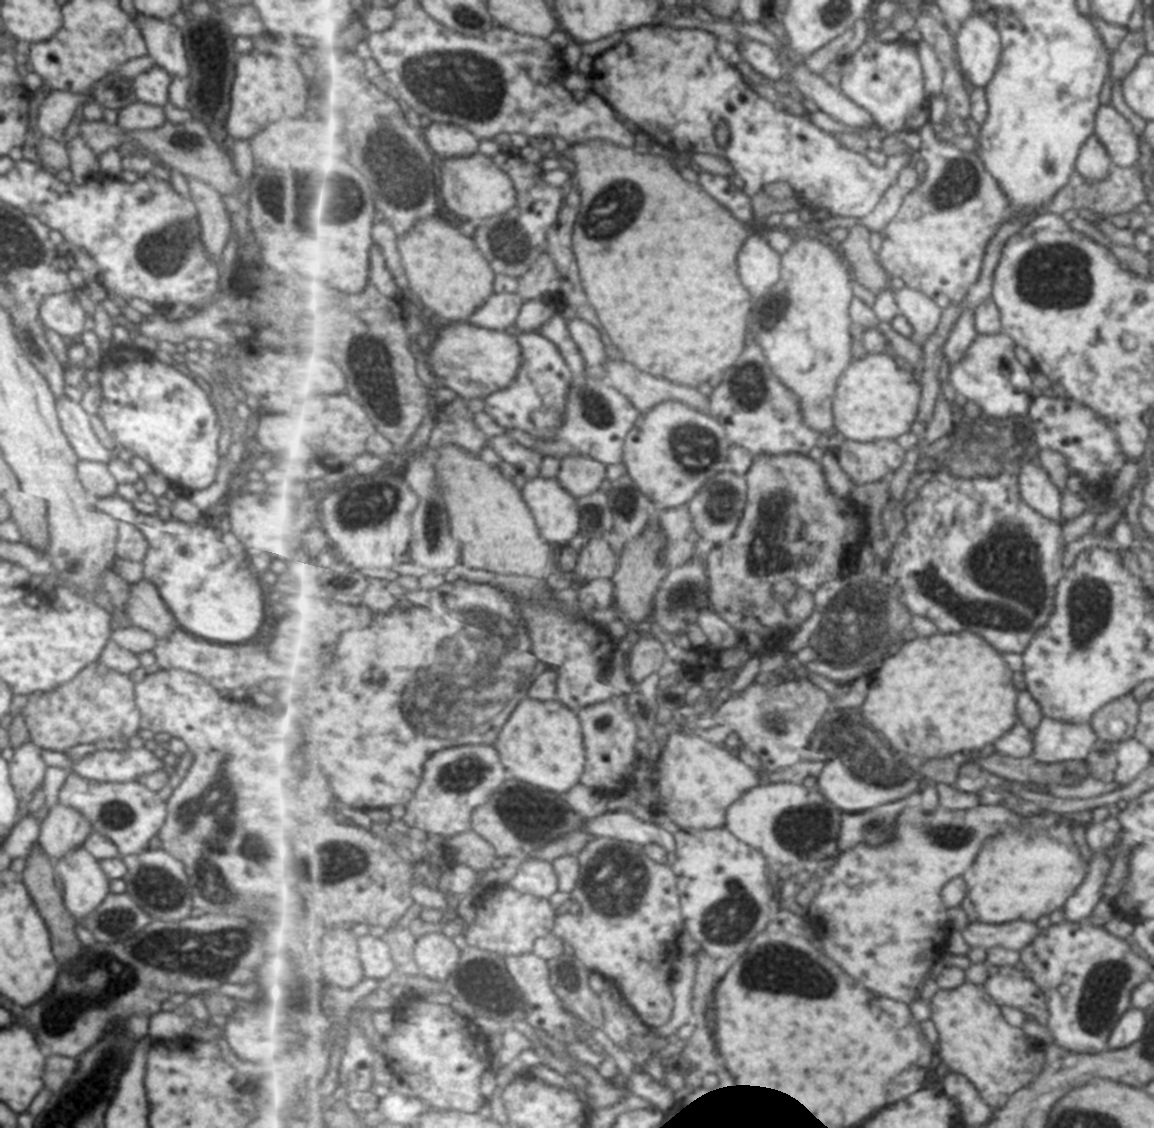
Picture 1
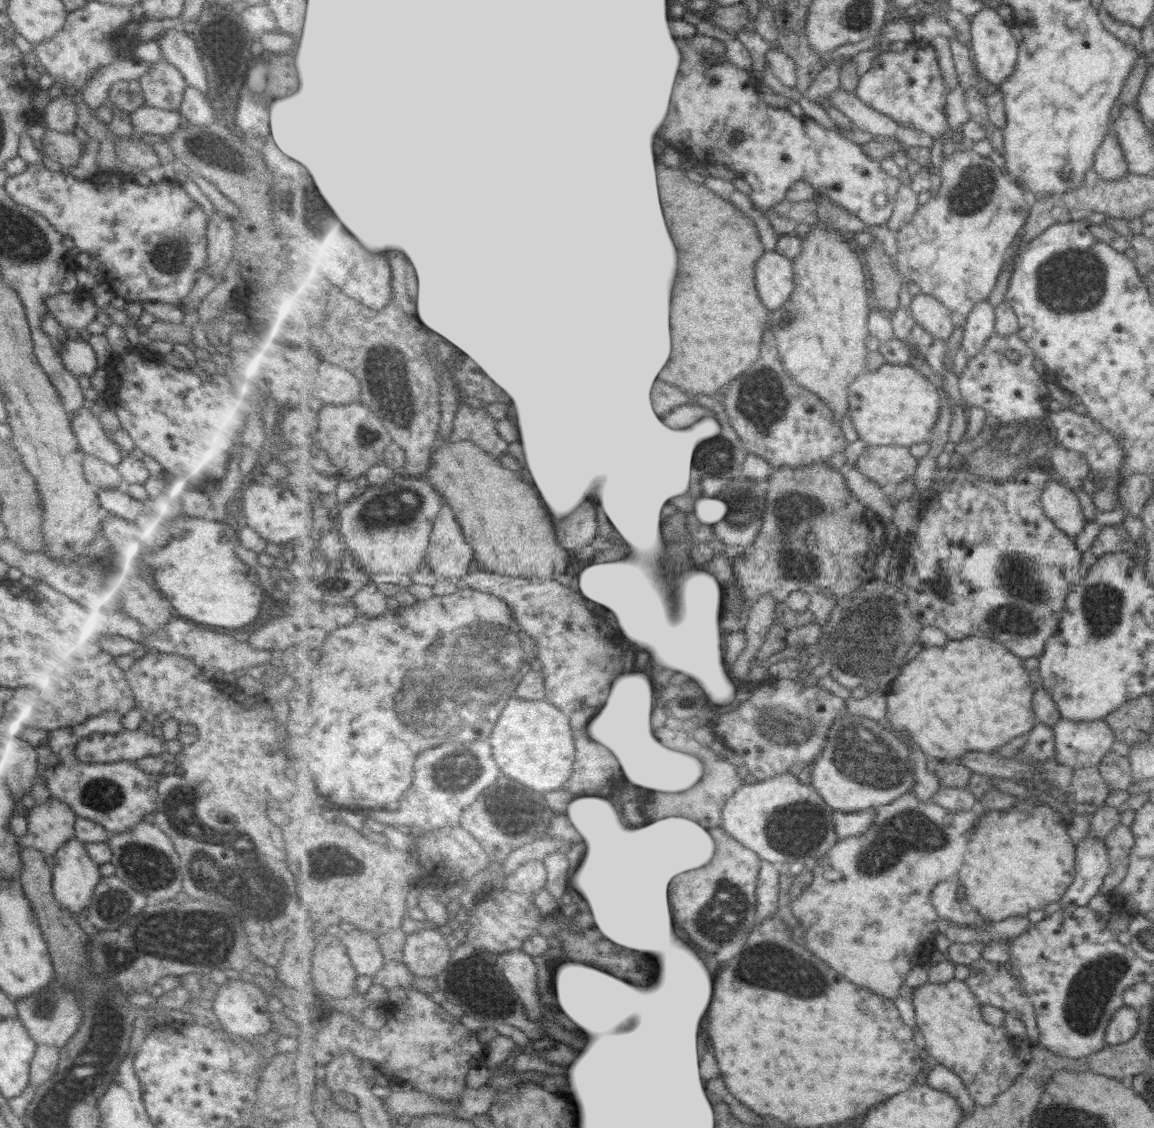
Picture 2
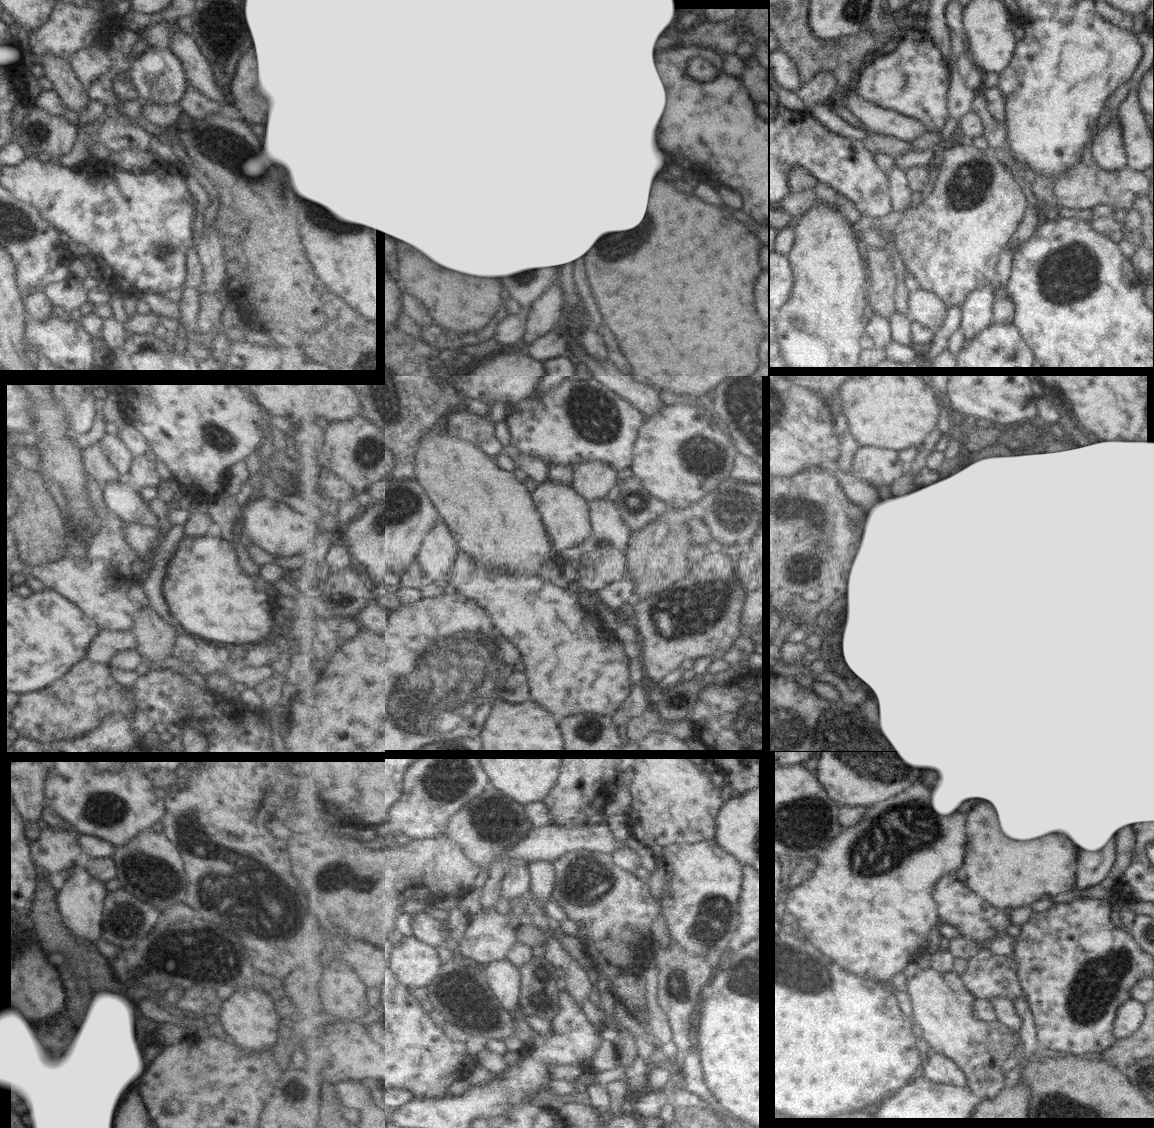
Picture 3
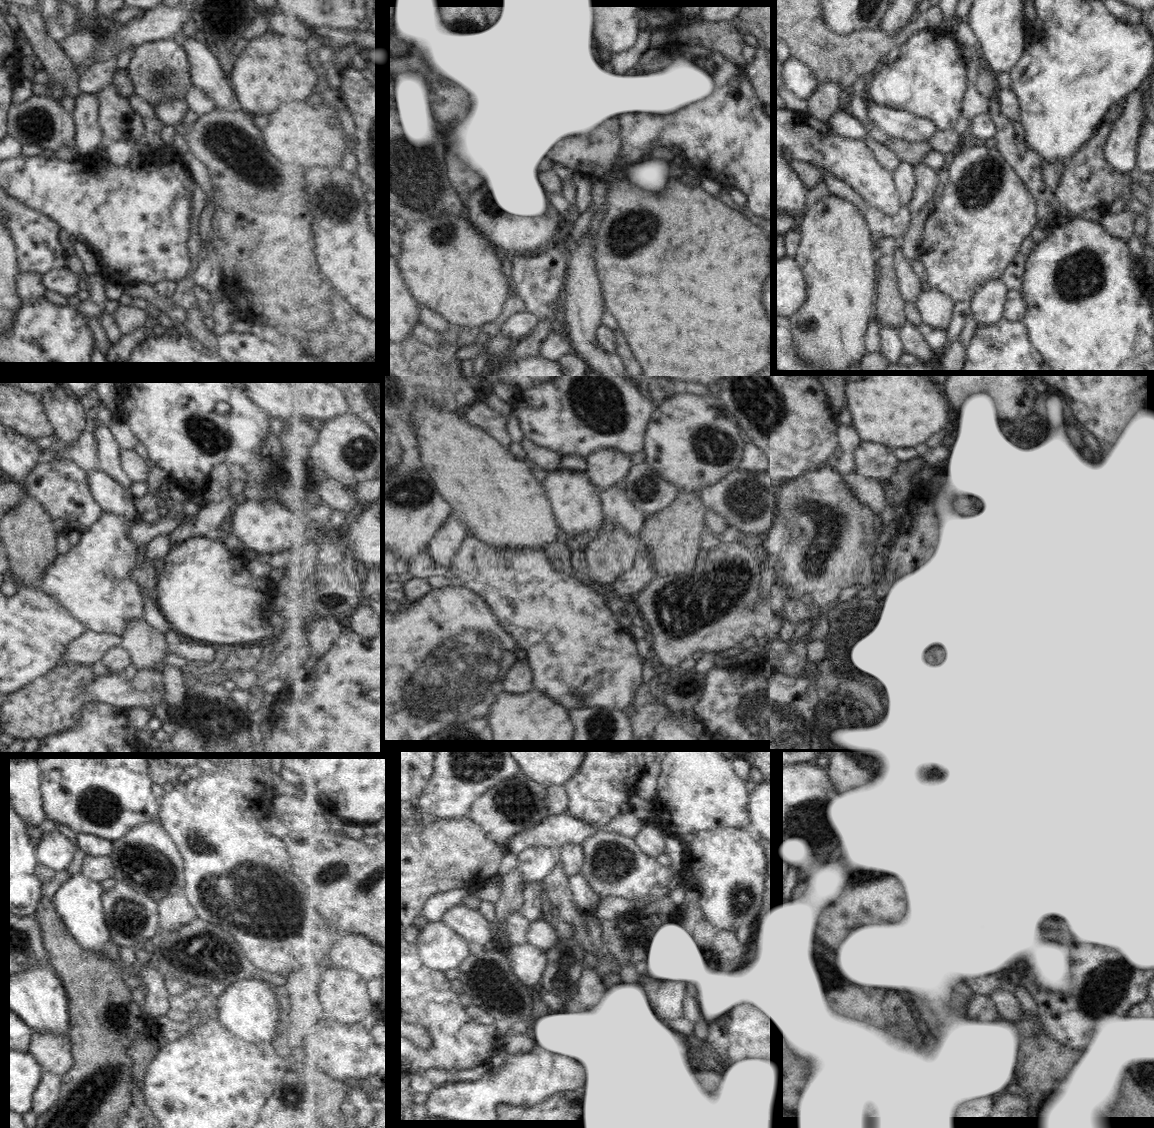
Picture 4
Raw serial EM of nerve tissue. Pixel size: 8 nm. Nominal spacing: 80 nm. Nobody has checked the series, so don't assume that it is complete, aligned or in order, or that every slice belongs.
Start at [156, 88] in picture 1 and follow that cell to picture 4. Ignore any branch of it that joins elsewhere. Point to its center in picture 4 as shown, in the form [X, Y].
[160, 71]

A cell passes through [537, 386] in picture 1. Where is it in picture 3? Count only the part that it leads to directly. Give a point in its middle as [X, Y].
[563, 372]

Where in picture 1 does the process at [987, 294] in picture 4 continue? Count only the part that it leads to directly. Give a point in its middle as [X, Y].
[964, 333]

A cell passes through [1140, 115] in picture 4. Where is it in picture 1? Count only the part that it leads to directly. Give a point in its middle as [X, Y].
[1093, 163]

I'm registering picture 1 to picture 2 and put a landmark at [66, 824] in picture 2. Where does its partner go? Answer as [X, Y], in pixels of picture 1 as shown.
[75, 842]

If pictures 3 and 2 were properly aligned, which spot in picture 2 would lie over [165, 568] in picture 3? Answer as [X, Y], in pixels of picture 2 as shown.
[161, 554]

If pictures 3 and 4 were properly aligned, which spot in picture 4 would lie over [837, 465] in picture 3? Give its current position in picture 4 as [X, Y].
[836, 463]

